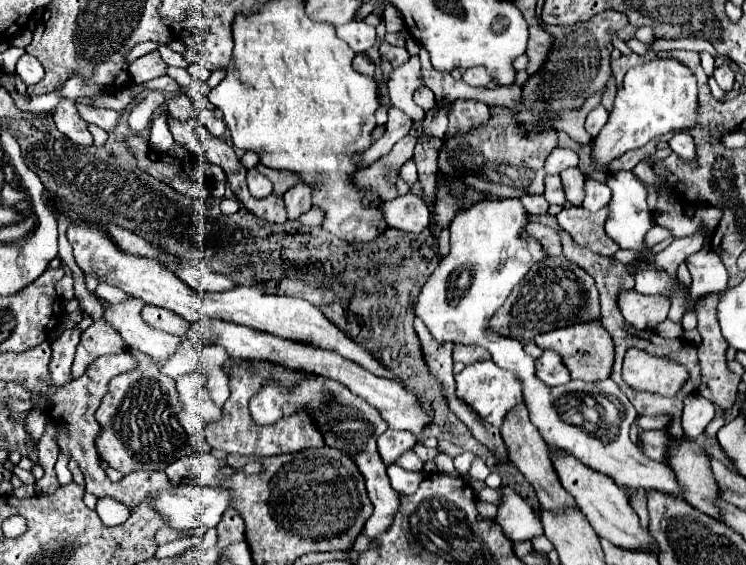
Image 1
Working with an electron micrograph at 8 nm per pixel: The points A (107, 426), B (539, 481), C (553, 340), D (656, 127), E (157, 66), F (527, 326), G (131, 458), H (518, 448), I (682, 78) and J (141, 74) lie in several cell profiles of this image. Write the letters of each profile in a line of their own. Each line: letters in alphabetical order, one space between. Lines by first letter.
A G
B H
C
D I
E J
F

